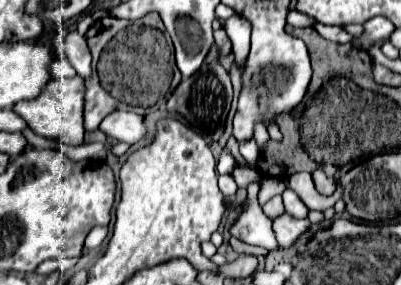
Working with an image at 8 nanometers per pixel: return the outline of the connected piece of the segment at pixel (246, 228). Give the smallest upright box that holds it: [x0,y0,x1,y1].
[231,182,273,250]

